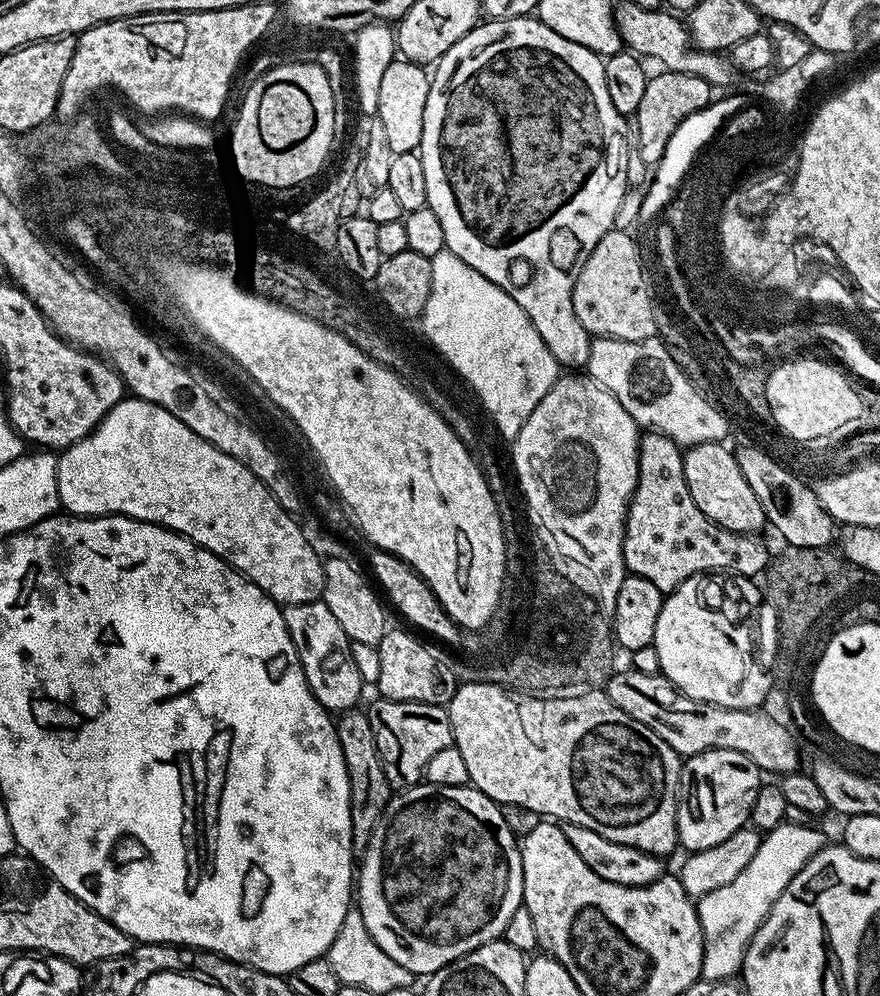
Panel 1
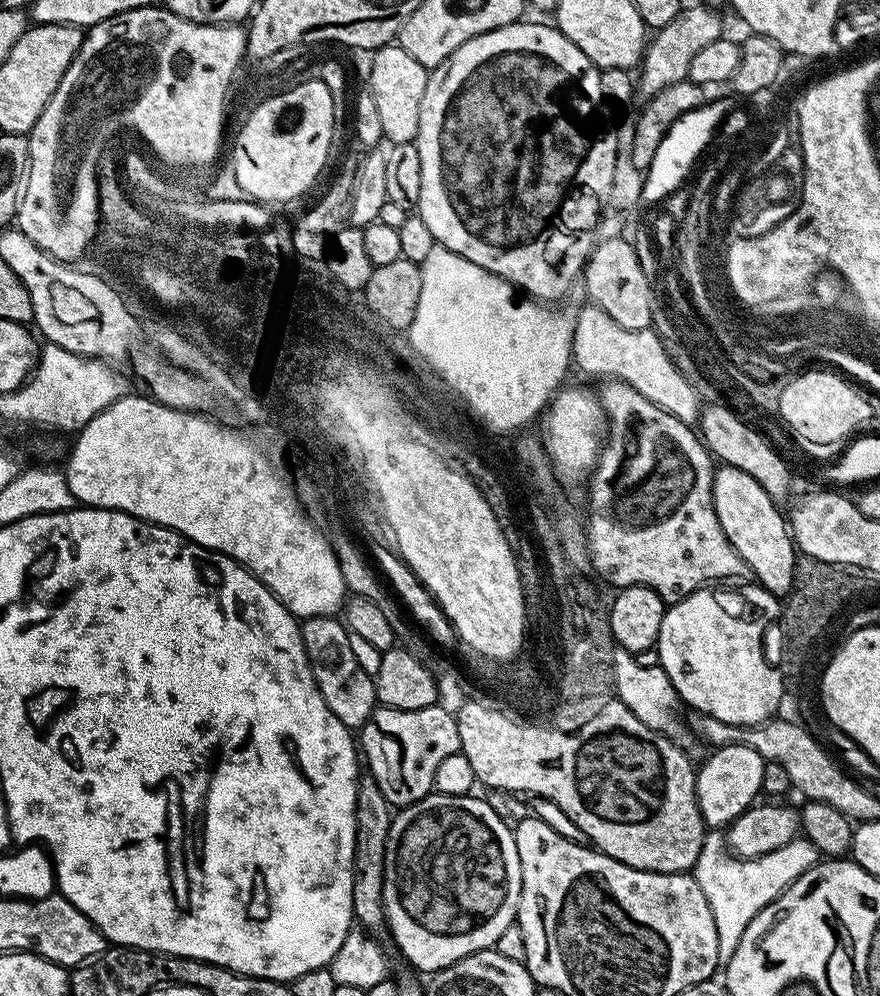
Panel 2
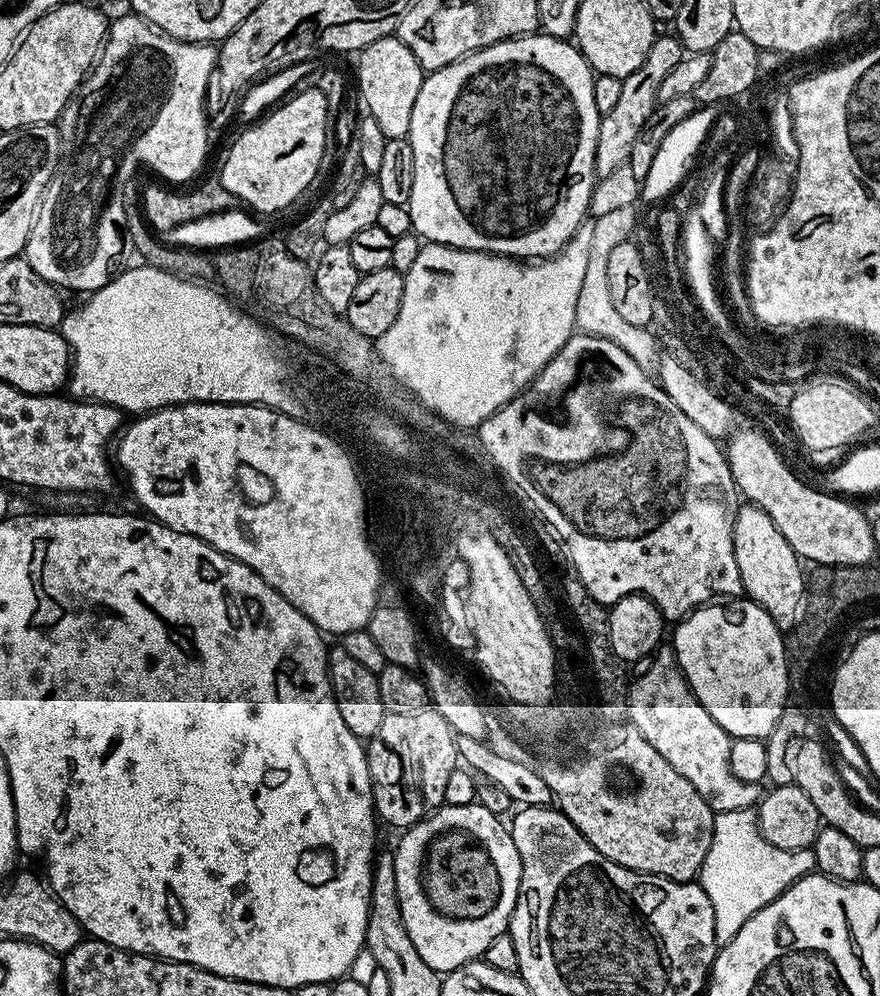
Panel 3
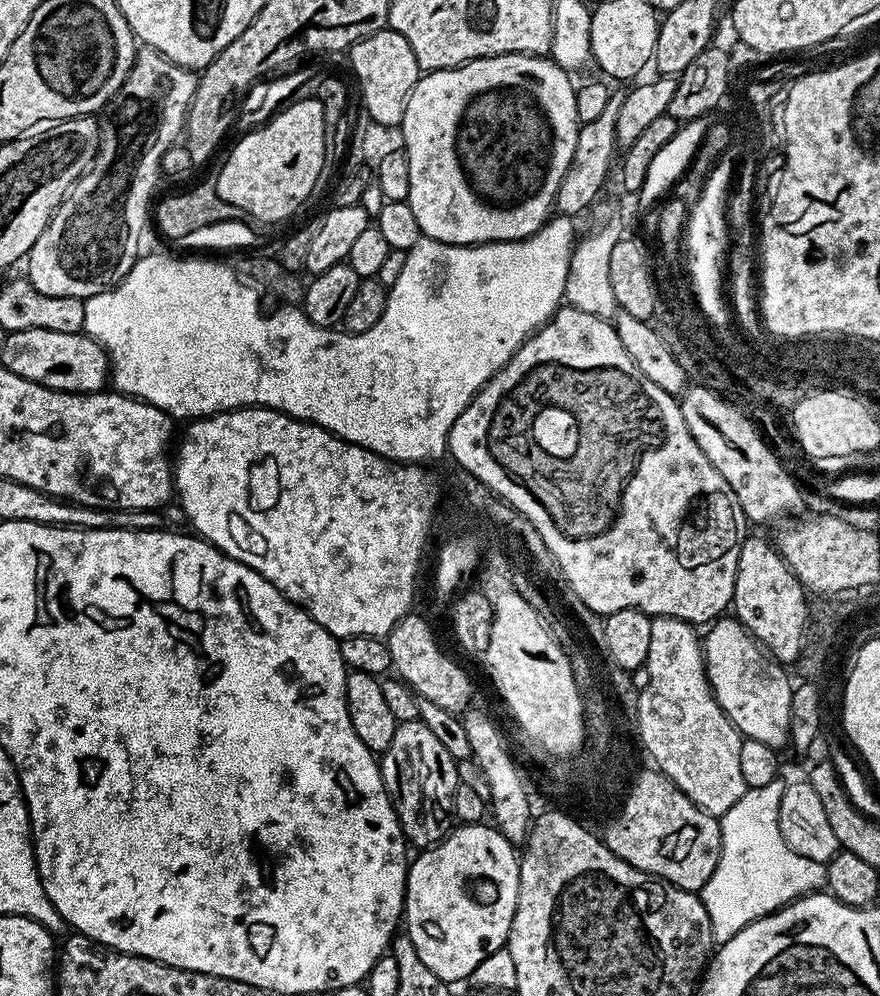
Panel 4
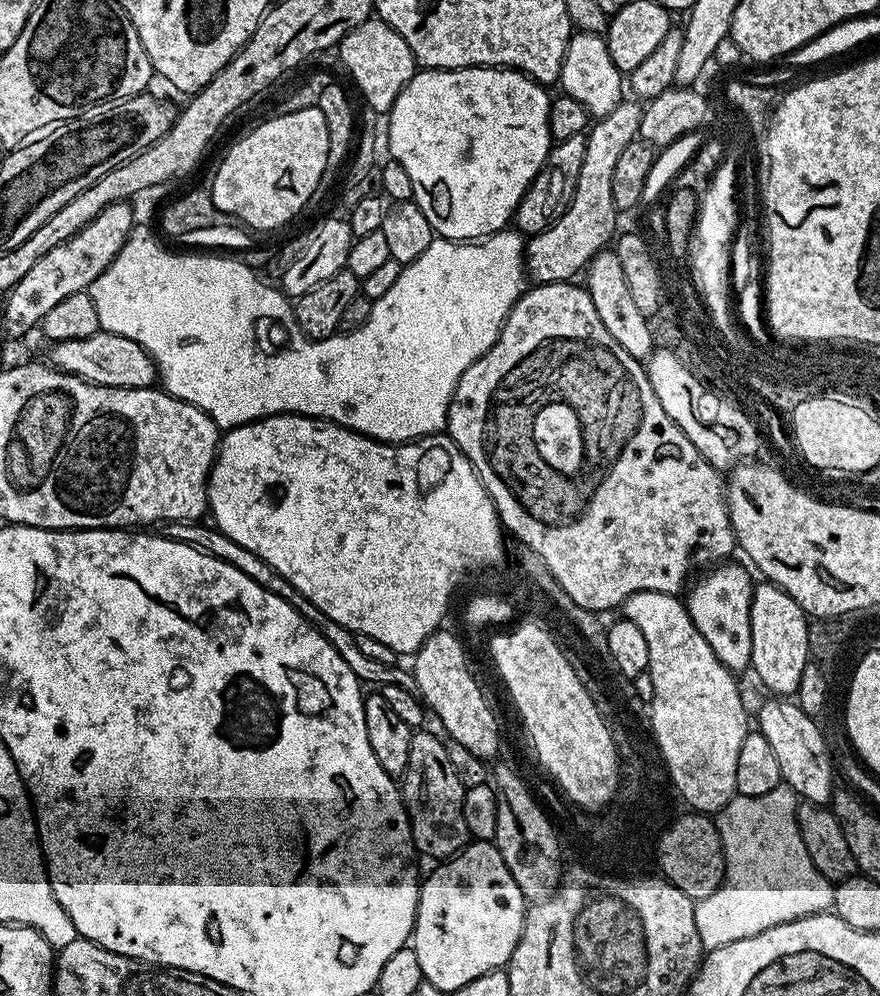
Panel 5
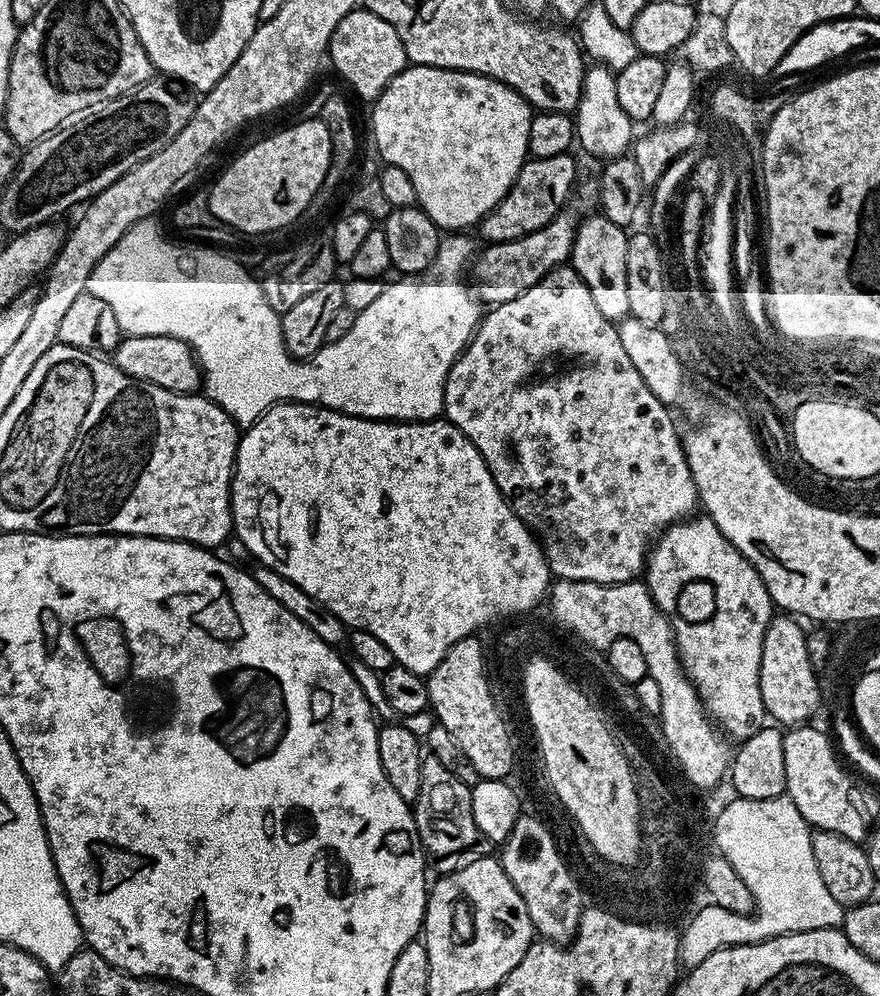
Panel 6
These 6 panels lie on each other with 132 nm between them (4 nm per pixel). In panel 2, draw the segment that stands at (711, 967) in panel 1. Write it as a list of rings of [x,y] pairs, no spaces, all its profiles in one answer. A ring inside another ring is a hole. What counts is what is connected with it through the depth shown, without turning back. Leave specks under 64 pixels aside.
[[[712,830],[705,835],[704,849],[698,854],[694,875],[698,886],[702,886],[702,894],[706,894],[710,902],[714,926],[718,926],[718,954],[721,961],[726,962],[734,950],[738,950],[738,942],[752,919],[817,862],[816,847],[803,838],[791,840],[786,846],[778,846],[778,850],[770,854],[762,854],[753,860],[742,860],[730,854],[725,837],[719,831]]]

